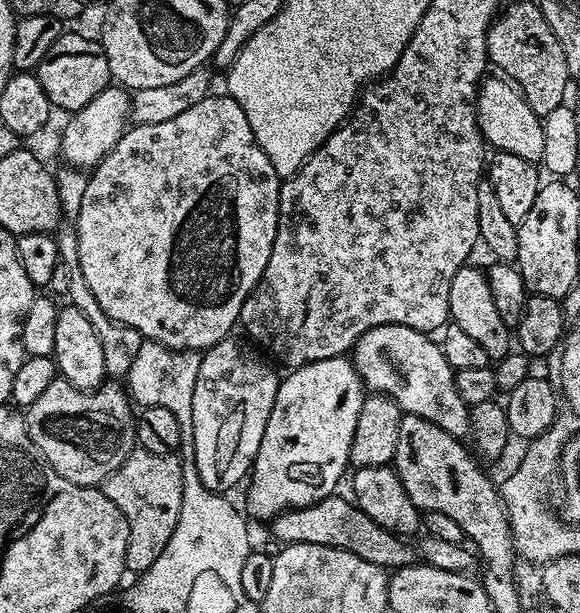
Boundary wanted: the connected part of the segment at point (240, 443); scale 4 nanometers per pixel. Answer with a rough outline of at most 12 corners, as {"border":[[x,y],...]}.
{"border":[[235,339],[201,355],[191,461],[252,472],[279,375]]}

